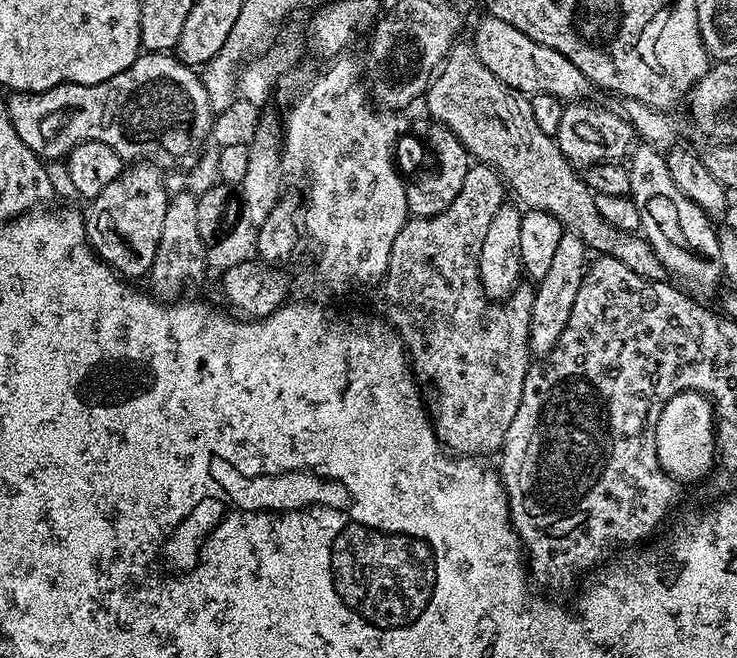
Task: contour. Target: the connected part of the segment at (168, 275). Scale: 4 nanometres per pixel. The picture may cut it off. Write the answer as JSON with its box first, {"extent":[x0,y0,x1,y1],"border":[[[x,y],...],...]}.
{"extent":[150,190,206,302],"border":[[[185,190],[169,195],[166,216],[163,219],[161,238],[150,271],[151,295],[161,302],[175,302],[185,295],[184,287],[204,276],[204,248],[206,242],[198,234],[198,202]]]}

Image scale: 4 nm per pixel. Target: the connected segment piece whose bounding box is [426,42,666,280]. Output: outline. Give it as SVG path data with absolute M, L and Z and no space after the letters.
M457 42L453 44L451 50L448 51L448 56L433 75L431 84L428 85L427 100L428 112L433 116L431 119L435 123L447 126L460 139L462 146L466 146L469 157L496 169L500 174L500 179L510 189L511 195L513 192L521 200L519 203L525 209L549 212L559 224L564 225L567 231L583 238L585 245L591 251L593 248L593 253L607 254L618 258L618 262L622 262L622 266L630 266L630 270L634 270L634 274L647 280L665 279L664 264L643 235L617 232L613 224L607 224L596 205L597 193L589 188L583 175L569 164L562 154L562 150L556 145L555 139L542 134L538 122L534 122L531 99L517 88L506 86L506 82L494 78L494 74L490 74L490 70L486 70L486 66L482 66L476 49L472 47L471 43Z

